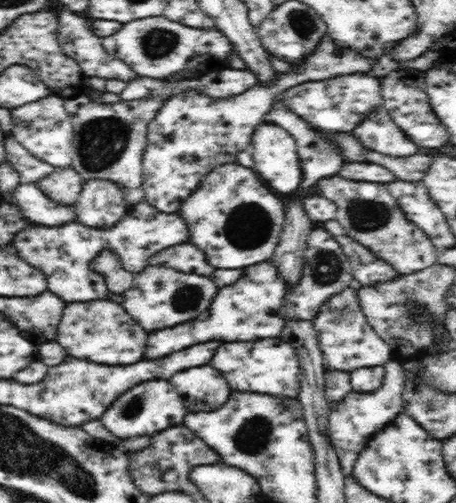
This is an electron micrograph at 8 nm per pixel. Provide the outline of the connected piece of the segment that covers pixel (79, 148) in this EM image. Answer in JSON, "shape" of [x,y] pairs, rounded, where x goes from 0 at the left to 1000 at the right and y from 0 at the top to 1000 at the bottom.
{"shape":[[[180,183],[169,193],[143,195],[143,217],[160,247],[162,270],[158,272],[158,328],[156,332],[180,352],[184,360],[195,356],[237,356],[254,364],[270,382],[283,419],[300,412],[318,396],[318,382],[309,376],[314,348],[311,316],[322,288],[325,245],[344,229],[353,211],[366,197],[318,193],[292,201],[248,205],[248,209],[221,209],[206,203]]]}

